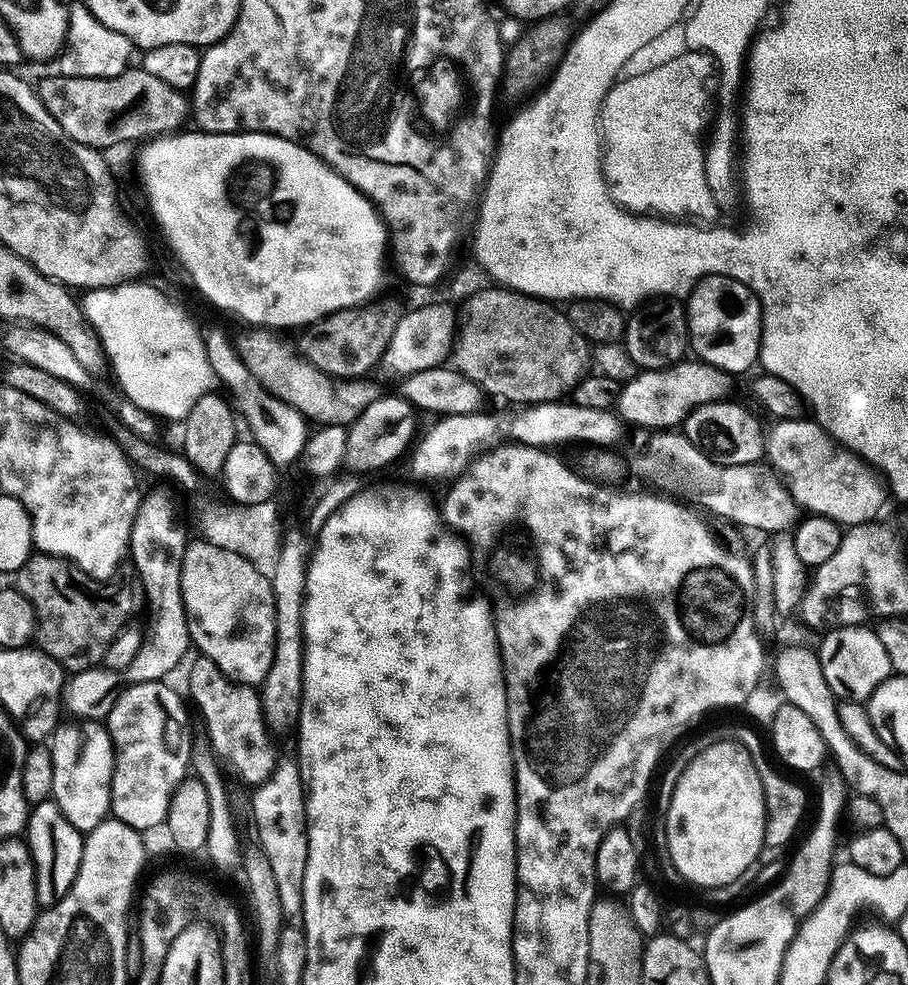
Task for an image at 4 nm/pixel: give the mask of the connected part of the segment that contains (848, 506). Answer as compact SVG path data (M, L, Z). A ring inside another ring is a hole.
M811 419L776 420L773 425L764 438L764 455L805 513L824 516L846 528L871 523L879 517L886 486L860 457L840 447Z

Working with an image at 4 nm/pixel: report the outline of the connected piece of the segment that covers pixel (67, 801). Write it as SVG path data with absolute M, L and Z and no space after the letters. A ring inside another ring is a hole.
M68 722L65 726L57 727L50 737L52 761L54 762L54 786L51 799L66 814L81 834L88 833L91 828L98 826L109 815L112 807L112 767L116 761L116 751L112 749L112 739L107 727L100 722Z

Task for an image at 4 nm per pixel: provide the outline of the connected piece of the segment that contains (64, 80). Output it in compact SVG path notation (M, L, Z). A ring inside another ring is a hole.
M130 66L122 74L114 78L82 78L81 76L66 76L55 74L48 76L38 84L40 101L50 110L54 122L66 130L74 142L82 142L97 150L112 148L115 144L124 144L127 140L143 141L153 136L166 136L179 132L190 120L190 100L181 89L166 86L166 82L146 74L143 66Z

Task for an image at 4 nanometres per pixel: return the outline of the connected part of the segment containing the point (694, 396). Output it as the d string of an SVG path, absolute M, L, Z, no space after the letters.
M685 358L671 368L654 368L637 371L631 380L621 387L614 405L614 412L625 425L637 424L647 430L672 430L683 425L684 419L695 408L726 400L733 395L733 373L724 372L703 362L691 364Z

